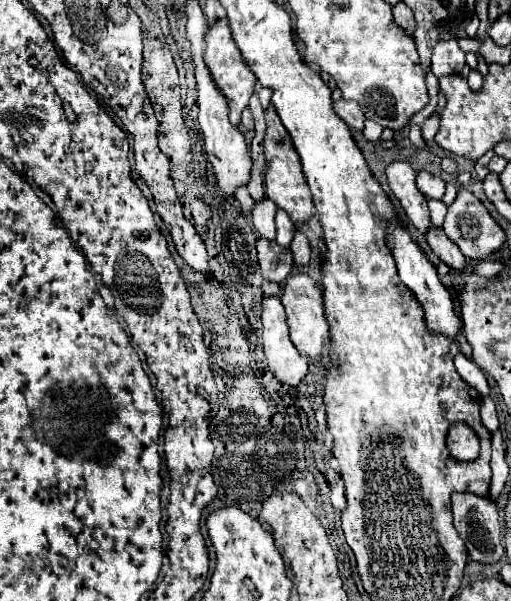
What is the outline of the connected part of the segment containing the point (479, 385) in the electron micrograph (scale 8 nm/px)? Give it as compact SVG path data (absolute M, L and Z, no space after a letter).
M458 353L456 355L456 361L454 361L454 365L456 365L456 371L464 377L464 381L470 385L470 387L474 387L480 395L488 395L488 391L490 391L490 387L488 387L488 381L486 381L486 375L484 375L484 371L480 371L480 367L476 367L470 359L466 359L462 353Z

